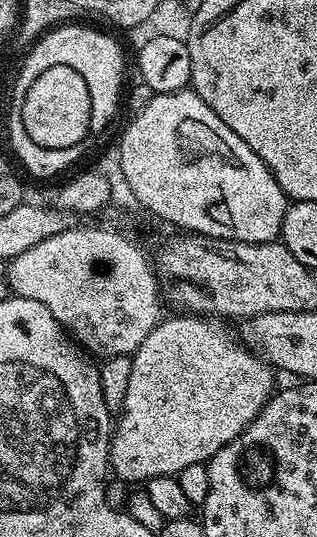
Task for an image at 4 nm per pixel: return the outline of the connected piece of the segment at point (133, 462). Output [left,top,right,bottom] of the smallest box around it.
[109,313,276,485]

